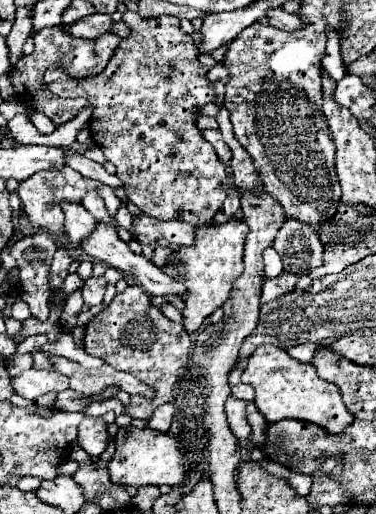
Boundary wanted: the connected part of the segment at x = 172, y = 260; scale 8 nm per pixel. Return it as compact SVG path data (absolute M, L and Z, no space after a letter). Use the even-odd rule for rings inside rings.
M229 220L223 224L207 224L197 228L197 240L193 246L179 246L167 256L163 272L179 280L187 288L185 298L185 330L193 334L203 320L213 314L229 296L233 280L243 272L243 240L247 236L247 224L243 220Z

